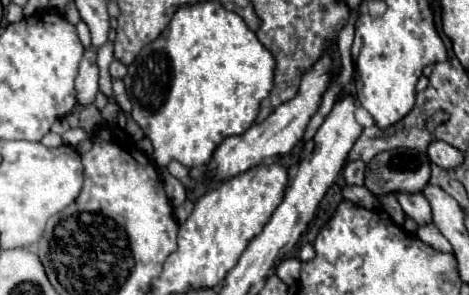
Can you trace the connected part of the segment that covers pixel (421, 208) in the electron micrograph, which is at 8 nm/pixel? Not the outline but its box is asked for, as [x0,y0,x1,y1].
[395,192,431,224]

